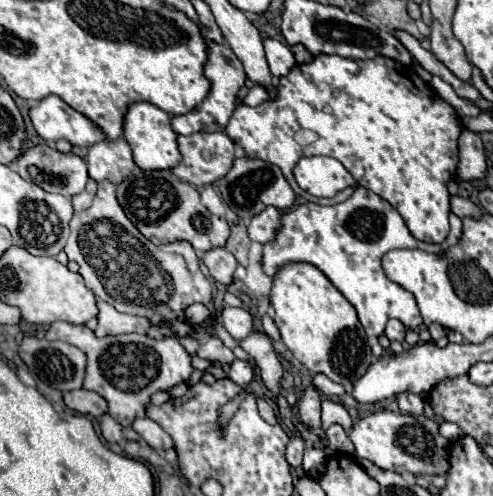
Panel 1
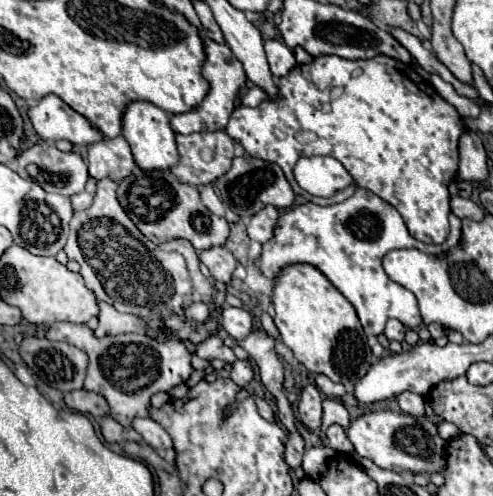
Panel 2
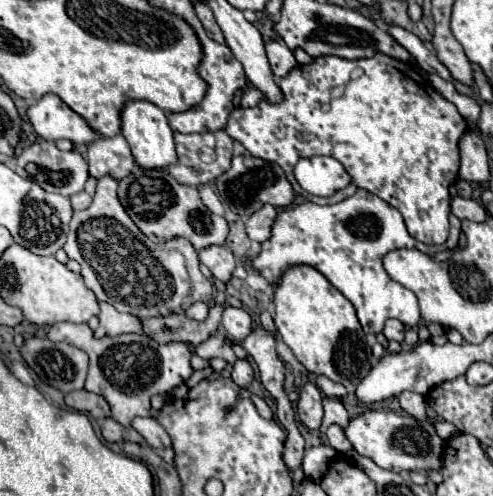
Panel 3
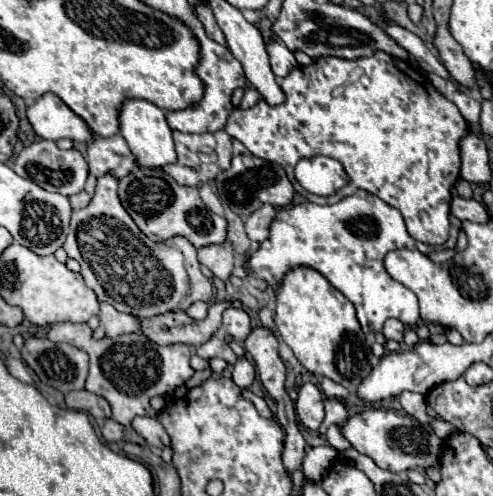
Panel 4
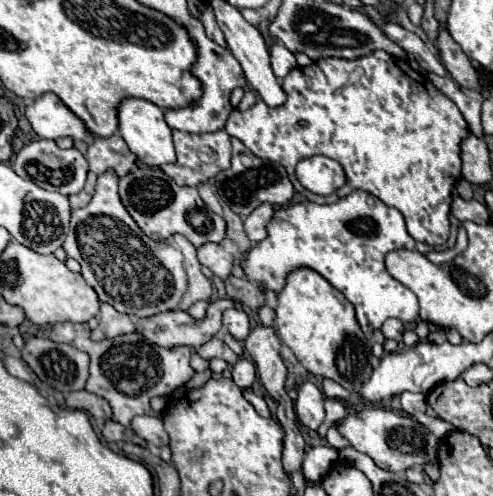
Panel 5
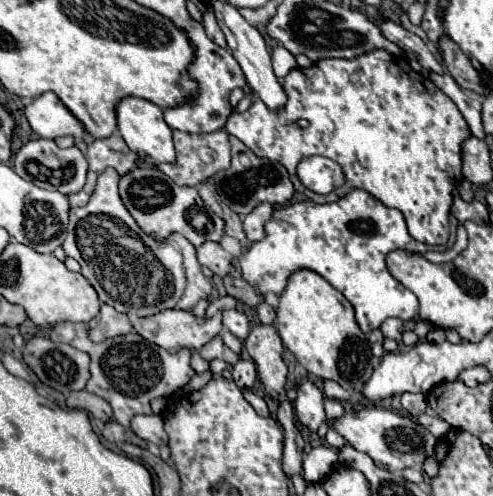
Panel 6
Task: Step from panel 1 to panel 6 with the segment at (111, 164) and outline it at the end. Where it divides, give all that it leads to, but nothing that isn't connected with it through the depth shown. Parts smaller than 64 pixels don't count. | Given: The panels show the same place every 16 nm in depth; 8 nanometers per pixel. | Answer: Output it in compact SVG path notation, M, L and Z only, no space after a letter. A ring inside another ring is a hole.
M108 136L88 144L86 160L90 164L90 170L96 174L104 172L104 168L114 168L120 176L124 176L136 166L138 156L126 146L120 136Z

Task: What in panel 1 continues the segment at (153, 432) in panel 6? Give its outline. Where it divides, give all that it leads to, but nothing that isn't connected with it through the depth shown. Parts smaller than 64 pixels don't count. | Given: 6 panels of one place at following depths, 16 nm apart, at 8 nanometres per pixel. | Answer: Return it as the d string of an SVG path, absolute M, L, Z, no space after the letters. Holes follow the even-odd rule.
M140 418L140 420L134 420L132 428L156 450L156 452L164 452L168 448L172 448L172 438L162 430L160 424L156 424L154 420L150 418Z

